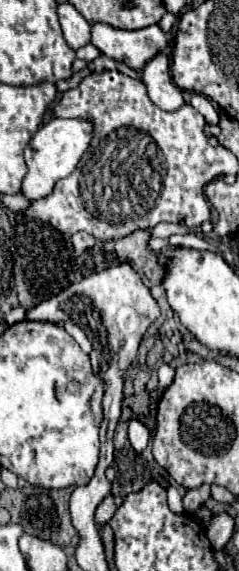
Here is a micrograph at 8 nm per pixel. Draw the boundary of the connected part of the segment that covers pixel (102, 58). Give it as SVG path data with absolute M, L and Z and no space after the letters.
M101 54L93 62L90 62L90 64L88 64L88 68L90 68L90 70L92 70L93 72L100 72L100 73L107 70L110 71L117 70L122 74L130 76L131 78L142 81L138 72L132 70L132 68L126 66L126 64L122 62L112 60L112 58L108 58L108 56L105 56L104 54Z

